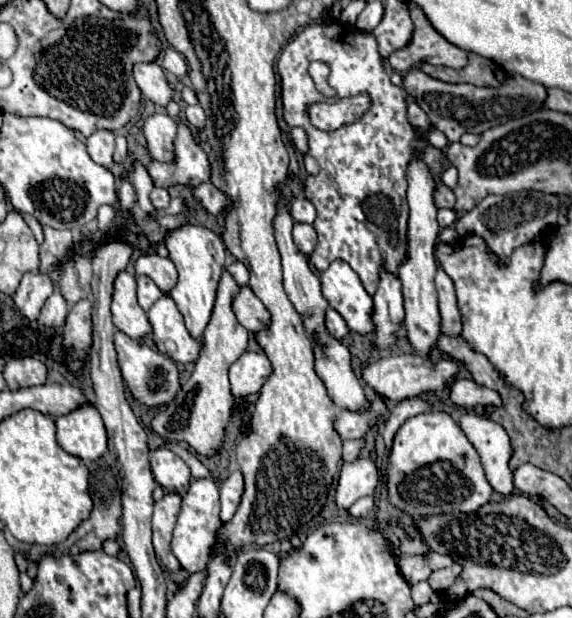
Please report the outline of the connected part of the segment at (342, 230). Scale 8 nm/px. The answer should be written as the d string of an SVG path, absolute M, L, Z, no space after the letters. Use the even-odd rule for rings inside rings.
M323 20L305 26L285 46L279 62L283 118L289 126L299 126L307 132L309 154L319 162L321 172L307 176L305 196L315 206L317 218L313 228L317 232L317 246L309 262L319 270L327 270L335 258L343 258L359 274L365 290L373 296L383 268L397 274L399 264L407 254L407 218L405 204L405 168L413 156L413 148L423 150L423 160L431 166L437 180L441 172L443 154L427 140L417 140L411 124L407 122L407 106L403 88L391 84L377 50L377 40L371 32L355 26L339 24L337 20ZM313 60L323 60L331 66L329 84L337 92L335 100L367 92L373 98L369 112L355 124L335 132L317 130L307 118L307 106L327 102L313 84L307 66Z

